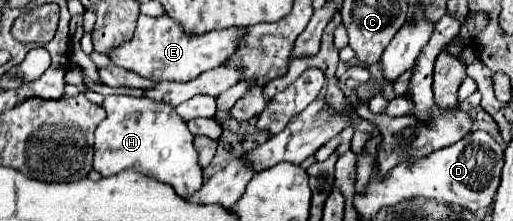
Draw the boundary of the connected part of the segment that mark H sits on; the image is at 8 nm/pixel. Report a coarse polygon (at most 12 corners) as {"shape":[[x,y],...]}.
{"shape":[[108,95],[94,133],[102,177],[134,169],[180,197],[202,187],[174,107]]}

